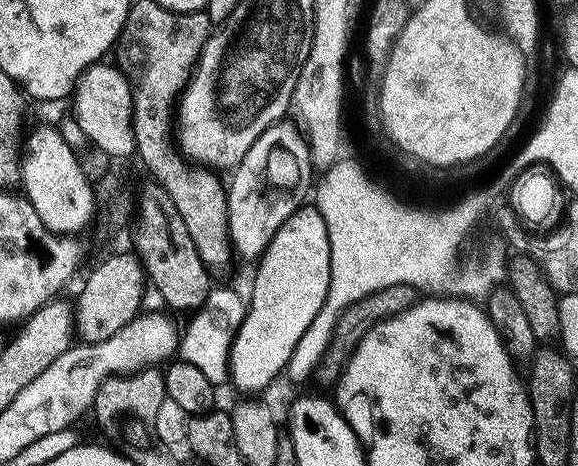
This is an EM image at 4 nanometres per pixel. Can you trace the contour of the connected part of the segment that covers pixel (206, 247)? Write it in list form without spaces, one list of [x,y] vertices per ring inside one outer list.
[[[197,167],[193,173],[181,173],[177,181],[173,181],[173,192],[168,196],[177,204],[177,213],[181,216],[184,232],[188,240],[199,251],[199,255],[210,267],[225,265],[231,257],[231,238],[229,235],[229,199],[226,186],[216,172],[204,167]]]

